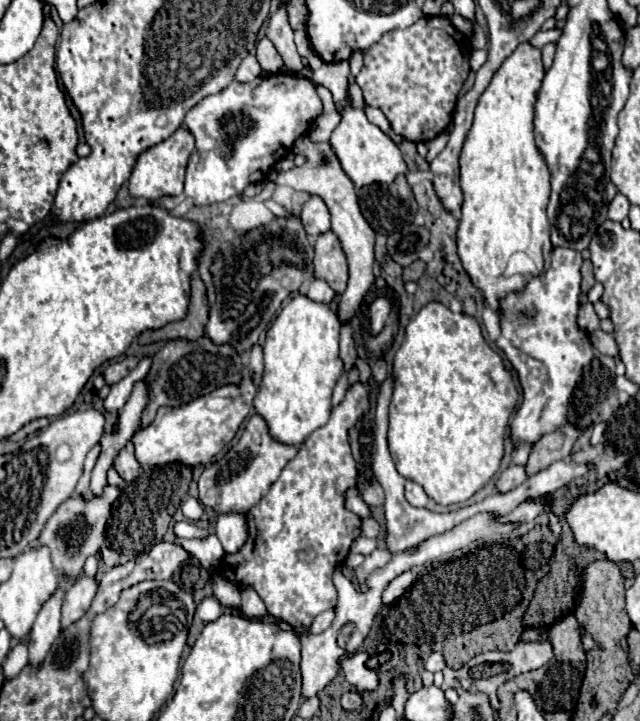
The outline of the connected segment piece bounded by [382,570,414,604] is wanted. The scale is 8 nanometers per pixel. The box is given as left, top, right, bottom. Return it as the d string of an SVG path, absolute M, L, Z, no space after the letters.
M408 570L408 572L402 572L398 578L394 578L394 580L386 586L386 590L384 590L384 594L382 594L384 604L390 604L390 602L394 602L396 598L400 598L412 582L414 582L414 574L412 574L410 570Z

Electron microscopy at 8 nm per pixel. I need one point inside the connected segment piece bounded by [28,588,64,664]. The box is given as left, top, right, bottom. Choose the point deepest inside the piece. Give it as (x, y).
(47, 626)

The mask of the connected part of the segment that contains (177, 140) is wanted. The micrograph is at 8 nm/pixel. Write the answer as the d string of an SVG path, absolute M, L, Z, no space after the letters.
M180 126L168 140L148 148L144 154L140 154L130 178L128 178L128 190L134 198L146 198L154 200L160 196L180 196L184 188L184 174L188 158L194 150L194 136L188 132L186 126Z

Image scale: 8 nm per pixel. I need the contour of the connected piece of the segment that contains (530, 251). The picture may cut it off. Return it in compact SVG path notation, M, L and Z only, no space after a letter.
M522 42L494 72L490 84L478 98L472 128L464 140L460 152L460 188L464 192L462 216L458 224L458 256L470 280L480 288L490 308L498 312L500 296L520 290L526 284L524 274L506 276L506 266L512 254L524 252L532 258L536 268L544 268L542 244L550 238L550 226L546 218L546 204L550 196L550 170L546 158L536 146L534 138L534 102L544 78L544 66L540 64L540 48L530 42Z

